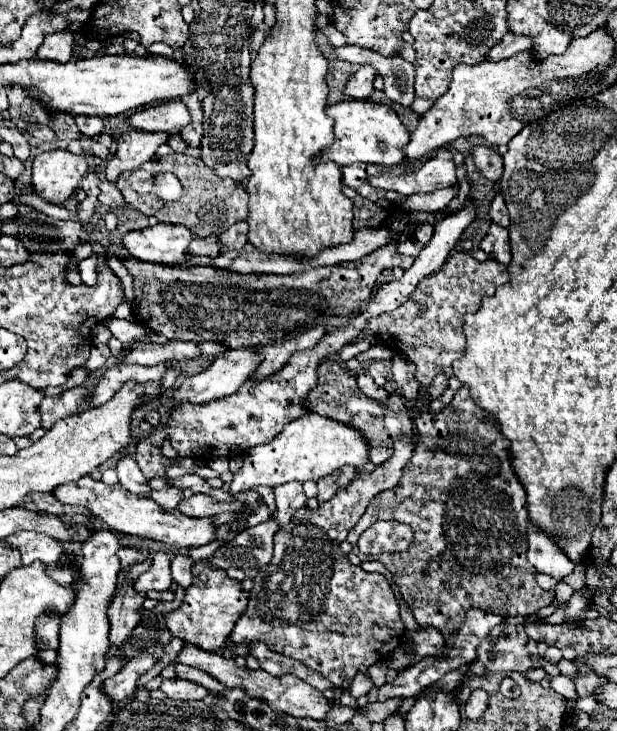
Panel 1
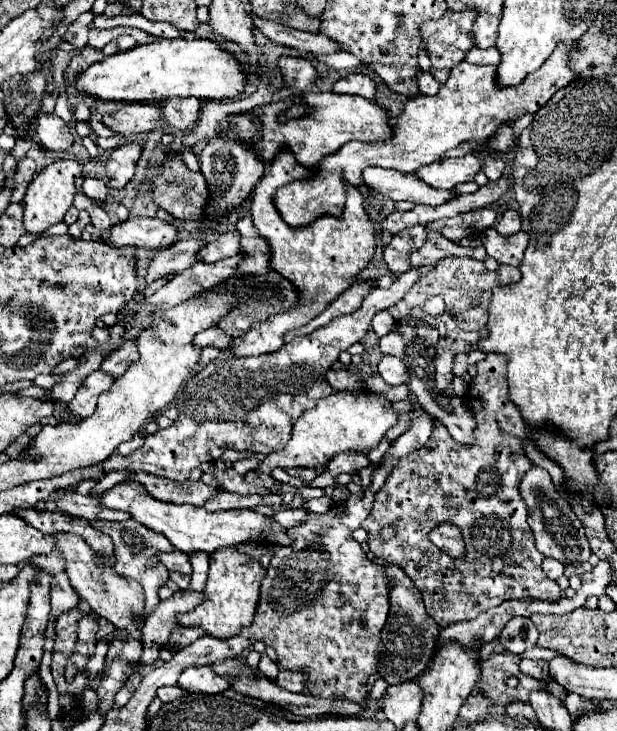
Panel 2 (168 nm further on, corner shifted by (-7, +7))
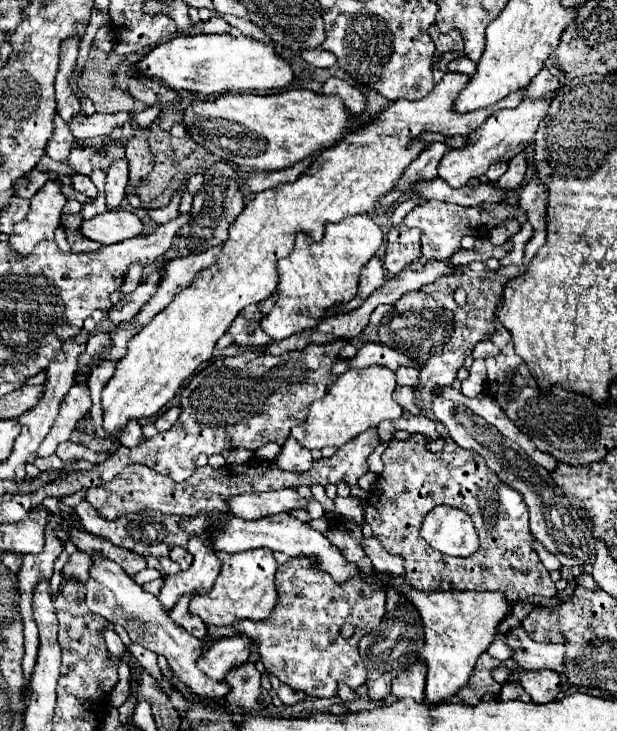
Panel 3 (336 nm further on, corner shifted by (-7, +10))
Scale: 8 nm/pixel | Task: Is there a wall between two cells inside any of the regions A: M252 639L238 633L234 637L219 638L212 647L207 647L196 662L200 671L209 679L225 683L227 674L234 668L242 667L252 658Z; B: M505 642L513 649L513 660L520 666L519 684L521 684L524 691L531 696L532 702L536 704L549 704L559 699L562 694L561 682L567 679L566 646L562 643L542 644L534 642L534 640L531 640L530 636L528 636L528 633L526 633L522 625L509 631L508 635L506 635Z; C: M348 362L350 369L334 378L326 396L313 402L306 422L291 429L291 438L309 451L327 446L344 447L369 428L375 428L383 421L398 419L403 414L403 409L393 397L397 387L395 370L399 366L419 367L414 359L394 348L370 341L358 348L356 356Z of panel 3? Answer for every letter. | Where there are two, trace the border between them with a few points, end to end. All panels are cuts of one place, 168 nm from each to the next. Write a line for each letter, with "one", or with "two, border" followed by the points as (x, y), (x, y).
A: one
B: two, border (521, 670), (552, 670), (562, 679)
C: two, border (350, 367), (379, 365), (387, 367), (394, 373)

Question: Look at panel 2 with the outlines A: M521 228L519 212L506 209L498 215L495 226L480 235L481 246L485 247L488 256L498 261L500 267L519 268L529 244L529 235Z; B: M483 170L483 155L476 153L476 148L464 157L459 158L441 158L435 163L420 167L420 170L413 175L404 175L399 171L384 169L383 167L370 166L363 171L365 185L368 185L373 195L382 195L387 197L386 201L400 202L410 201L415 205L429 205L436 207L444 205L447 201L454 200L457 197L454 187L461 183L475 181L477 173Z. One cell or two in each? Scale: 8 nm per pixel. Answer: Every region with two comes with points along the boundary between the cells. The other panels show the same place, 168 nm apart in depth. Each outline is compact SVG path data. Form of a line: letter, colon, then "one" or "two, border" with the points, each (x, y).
A: two, border (493, 227), (505, 236), (520, 230)
B: two, border (415, 174), (436, 188), (453, 190)

